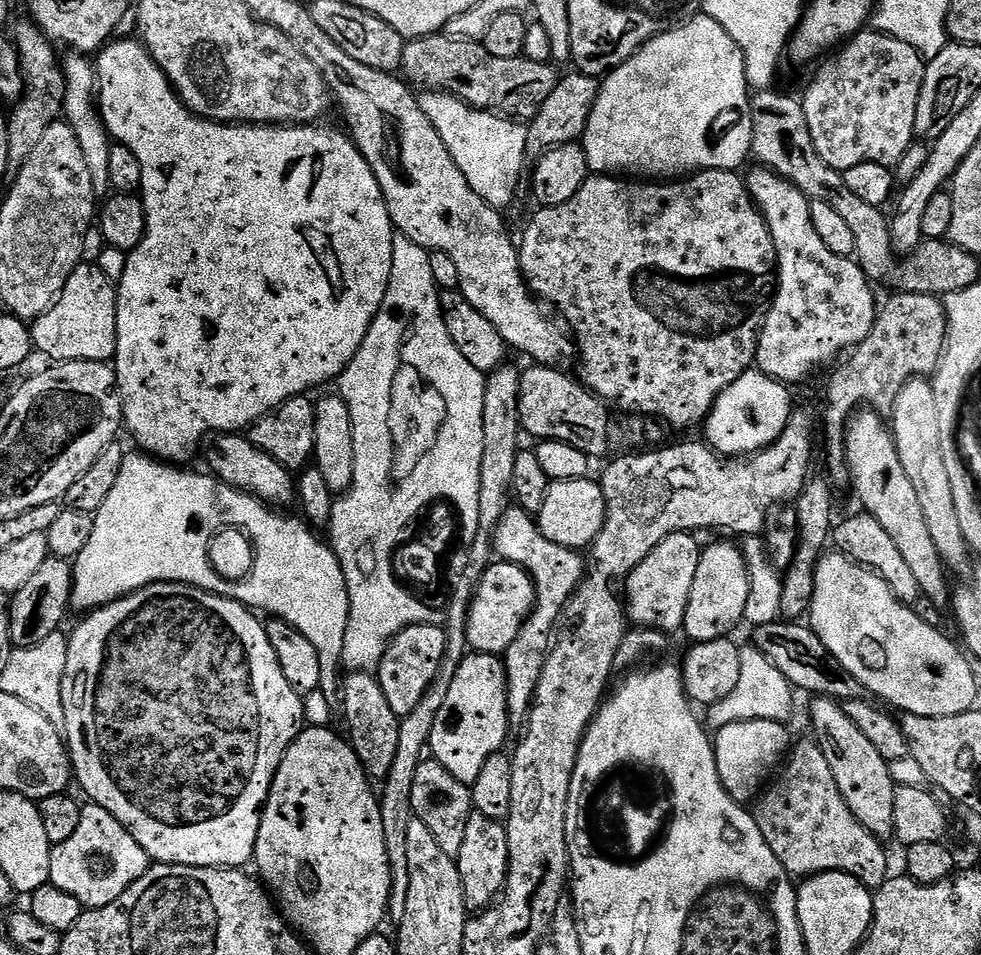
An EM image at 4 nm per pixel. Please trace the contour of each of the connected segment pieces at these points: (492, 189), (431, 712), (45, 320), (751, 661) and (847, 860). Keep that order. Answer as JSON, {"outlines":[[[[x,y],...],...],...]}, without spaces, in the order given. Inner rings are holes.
{"outlines":[[[[439,90],[425,91],[419,97],[420,109],[438,130],[438,138],[446,142],[450,158],[462,170],[466,182],[491,208],[505,210],[516,196],[520,175],[524,172],[524,156],[527,151],[527,133],[523,123],[494,112],[472,108],[457,96]]],[[[501,366],[487,373],[484,382],[484,405],[482,406],[482,466],[480,467],[480,497],[478,498],[478,522],[480,533],[474,538],[472,544],[466,548],[466,563],[459,569],[455,577],[456,585],[452,588],[452,601],[446,608],[446,633],[447,642],[444,650],[442,664],[438,670],[434,682],[422,694],[422,700],[410,715],[403,717],[398,730],[398,750],[394,755],[394,764],[390,766],[390,772],[382,780],[384,789],[379,789],[378,799],[380,802],[380,813],[382,814],[382,834],[385,835],[386,854],[388,855],[388,866],[392,872],[392,889],[390,890],[390,902],[388,903],[388,916],[393,921],[399,922],[404,917],[406,910],[406,894],[410,894],[410,870],[406,866],[406,833],[410,830],[412,814],[412,783],[414,774],[418,770],[422,755],[428,748],[430,730],[434,730],[434,718],[438,718],[438,710],[442,708],[442,702],[446,700],[446,693],[450,690],[450,682],[454,680],[454,674],[458,670],[460,661],[464,659],[469,651],[468,639],[464,623],[468,620],[468,604],[472,600],[472,594],[476,590],[476,583],[480,581],[480,575],[488,567],[494,556],[491,534],[504,509],[509,507],[510,489],[514,478],[514,458],[522,451],[520,436],[520,415],[517,414],[518,398],[520,397],[520,374],[521,369]]],[[[92,262],[80,263],[52,309],[31,321],[35,351],[49,356],[52,362],[89,360],[103,364],[111,361],[116,354],[116,290],[117,285],[102,274],[99,266]]],[[[754,646],[747,647],[740,648],[742,674],[738,674],[738,686],[734,686],[734,690],[730,690],[730,694],[726,694],[726,698],[722,698],[722,702],[713,704],[707,709],[706,724],[709,729],[719,730],[732,724],[735,720],[788,722],[792,716],[792,695],[794,695],[792,684],[782,674],[782,670],[778,670],[778,666],[774,666],[768,661],[766,654],[762,654],[762,650],[758,650]]],[[[807,738],[789,751],[778,775],[759,793],[754,804],[754,815],[758,830],[762,830],[762,838],[766,838],[766,846],[774,850],[774,858],[782,862],[788,875],[793,878],[816,876],[819,872],[845,872],[873,890],[881,888],[884,881],[889,879],[885,845],[862,826],[847,808],[842,794],[836,789],[834,775],[824,753],[811,739]]]]}

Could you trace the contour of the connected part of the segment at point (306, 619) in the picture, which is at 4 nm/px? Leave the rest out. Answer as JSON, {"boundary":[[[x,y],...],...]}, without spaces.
{"boundary":[[[136,454],[140,456],[125,455],[122,462],[122,471],[118,474],[118,479],[114,485],[114,490],[102,502],[102,506],[94,513],[94,534],[90,534],[90,542],[86,542],[86,550],[78,554],[72,569],[72,603],[71,607],[84,608],[83,610],[95,610],[101,608],[103,604],[109,604],[115,600],[121,600],[123,596],[129,596],[131,592],[142,590],[151,584],[192,584],[196,588],[201,588],[207,592],[213,592],[216,596],[225,596],[227,600],[236,600],[249,610],[265,614],[269,617],[284,620],[290,626],[294,626],[302,634],[306,634],[306,639],[318,650],[321,663],[321,677],[319,679],[319,691],[324,694],[326,702],[333,706],[341,705],[343,698],[342,670],[337,664],[340,661],[340,647],[346,640],[346,626],[348,625],[348,611],[350,602],[348,601],[348,591],[346,582],[342,574],[342,566],[336,553],[332,551],[327,543],[319,540],[321,538],[303,519],[295,520],[292,516],[275,516],[273,509],[265,504],[263,500],[257,500],[255,496],[241,492],[238,488],[232,488],[225,484],[223,480],[212,474],[199,476],[196,472],[184,472],[183,467],[173,466],[168,462],[161,462],[147,454]]]}

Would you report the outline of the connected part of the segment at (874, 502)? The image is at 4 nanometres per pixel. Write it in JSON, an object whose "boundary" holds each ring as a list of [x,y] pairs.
{"boundary":[[[860,410],[855,413],[849,419],[846,425],[846,435],[844,437],[844,446],[846,449],[846,468],[850,473],[850,480],[852,476],[852,488],[856,491],[856,496],[860,499],[859,507],[863,511],[868,512],[874,518],[878,518],[878,522],[881,526],[886,529],[886,534],[890,534],[890,538],[898,546],[898,551],[902,554],[903,560],[906,562],[906,567],[914,573],[914,579],[917,580],[918,586],[920,587],[921,596],[930,598],[930,602],[934,602],[934,606],[938,609],[944,610],[949,607],[950,604],[950,587],[948,588],[948,578],[944,574],[946,573],[946,565],[943,558],[938,554],[938,546],[934,546],[934,538],[930,538],[930,529],[926,526],[926,517],[922,514],[922,506],[918,502],[918,493],[915,492],[913,484],[910,482],[910,478],[906,478],[906,470],[902,470],[902,462],[898,458],[898,450],[896,449],[896,440],[892,437],[892,429],[886,423],[885,417],[884,420],[879,411],[876,410]]]}

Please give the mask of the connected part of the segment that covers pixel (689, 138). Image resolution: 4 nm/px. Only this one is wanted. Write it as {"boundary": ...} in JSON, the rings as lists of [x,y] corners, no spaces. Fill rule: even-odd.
{"boundary":[[[697,14],[693,20],[687,20],[650,38],[630,59],[603,77],[582,137],[584,154],[593,173],[680,178],[710,168],[740,170],[744,159],[752,156],[750,89],[742,50],[714,18]],[[724,116],[728,117],[728,126],[720,125]]]}

